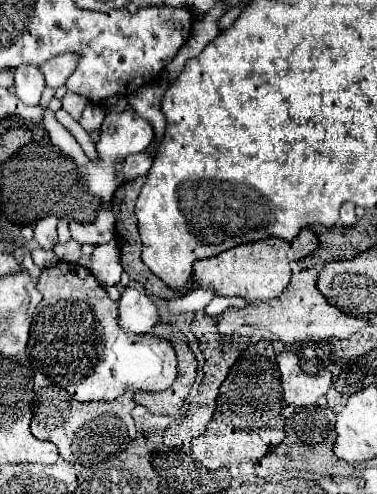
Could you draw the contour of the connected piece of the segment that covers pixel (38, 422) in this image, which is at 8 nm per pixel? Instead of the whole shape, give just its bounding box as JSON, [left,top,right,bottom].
[32,388,156,468]

